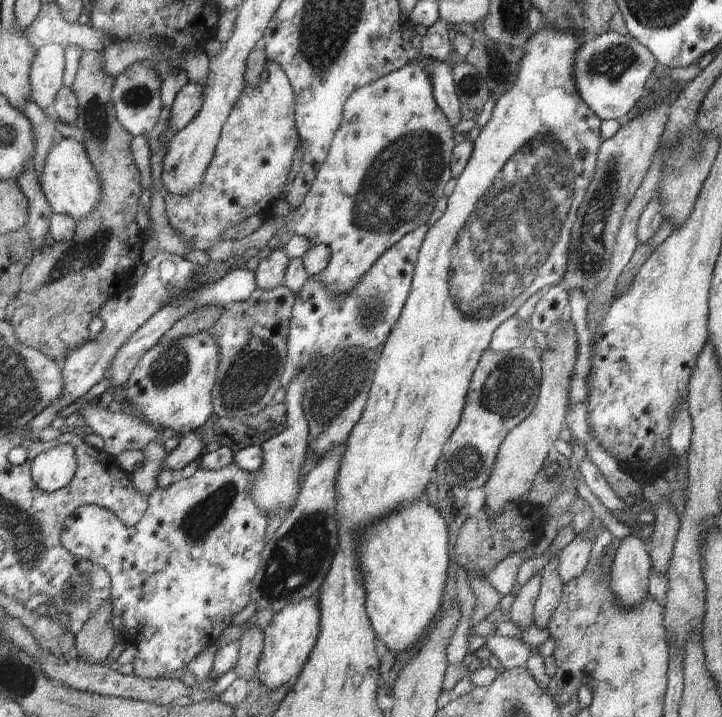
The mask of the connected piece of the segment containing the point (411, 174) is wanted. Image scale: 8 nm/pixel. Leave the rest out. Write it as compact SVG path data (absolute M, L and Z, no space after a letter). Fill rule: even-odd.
M430 57L411 60L410 64L402 70L394 71L392 74L386 75L384 78L353 92L353 95L344 105L344 116L341 120L340 130L337 132L336 138L332 143L328 160L320 169L318 178L314 181L309 194L307 194L306 202L292 216L294 233L306 237L312 245L311 248L324 245L331 250L332 254L329 266L321 274L317 275L314 280L320 281L322 286L336 297L348 296L359 286L359 282L363 280L363 276L369 274L375 267L375 262L378 262L390 249L393 249L393 246L401 242L407 234L415 232L417 228L429 223L437 204L441 201L441 198L444 198L443 190L445 190L447 182L451 178L455 178L452 172L452 159L456 148L455 140L453 140L455 138L455 132L453 132L451 123L448 122L443 110L436 102L432 75L430 74L429 62L431 60L433 58Z

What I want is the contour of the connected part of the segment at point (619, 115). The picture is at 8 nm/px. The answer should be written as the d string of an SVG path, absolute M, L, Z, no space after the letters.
M617 32L597 36L595 40L583 44L577 58L577 88L587 105L601 121L625 120L625 116L641 100L643 86L655 68L655 58L639 40L628 33L624 36Z

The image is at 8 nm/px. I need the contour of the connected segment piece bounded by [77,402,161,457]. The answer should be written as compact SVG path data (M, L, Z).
M90 402L77 412L91 432L103 439L103 451L113 457L119 457L126 451L143 451L151 442L161 437L141 415L111 413Z

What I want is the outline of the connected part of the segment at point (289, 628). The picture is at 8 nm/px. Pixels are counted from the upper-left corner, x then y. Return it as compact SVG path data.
M308 597L303 601L290 603L274 615L264 630L265 645L257 666L257 683L269 689L279 689L300 677L321 633L321 612L319 598Z

